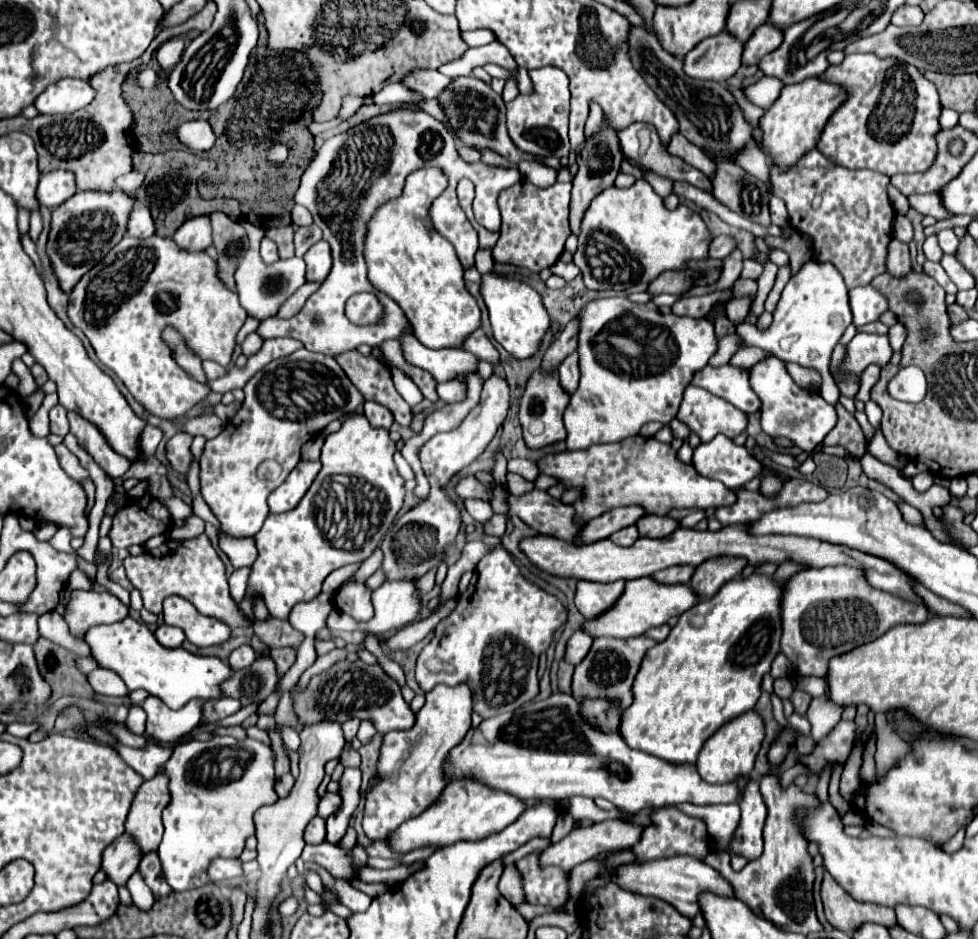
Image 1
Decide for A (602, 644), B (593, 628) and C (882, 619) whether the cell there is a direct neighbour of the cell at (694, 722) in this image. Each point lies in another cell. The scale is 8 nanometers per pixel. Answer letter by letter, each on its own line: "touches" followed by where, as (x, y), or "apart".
A: touches (636, 674)
B: touches (690, 608)
C: touches (779, 617)

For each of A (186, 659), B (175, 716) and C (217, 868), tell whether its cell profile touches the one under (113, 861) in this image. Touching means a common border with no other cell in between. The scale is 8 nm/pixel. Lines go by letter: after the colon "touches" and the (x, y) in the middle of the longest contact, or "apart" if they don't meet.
A: apart
B: apart
C: apart

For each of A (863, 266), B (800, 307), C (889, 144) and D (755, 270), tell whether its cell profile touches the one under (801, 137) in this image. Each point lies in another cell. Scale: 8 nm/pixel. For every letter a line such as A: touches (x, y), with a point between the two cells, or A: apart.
A: touches (795, 163)
B: apart
C: touches (837, 109)
D: apart

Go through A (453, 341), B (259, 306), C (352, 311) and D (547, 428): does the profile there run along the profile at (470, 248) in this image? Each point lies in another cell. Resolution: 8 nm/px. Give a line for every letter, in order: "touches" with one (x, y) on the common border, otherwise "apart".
A: touches (433, 228)
B: touches (266, 318)
C: touches (368, 324)
D: apart

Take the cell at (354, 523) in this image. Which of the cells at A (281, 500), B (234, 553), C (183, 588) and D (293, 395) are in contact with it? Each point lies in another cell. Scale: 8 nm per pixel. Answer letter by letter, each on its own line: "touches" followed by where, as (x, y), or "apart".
A: touches (304, 494)
B: touches (256, 549)
C: touches (242, 613)
D: touches (262, 525)

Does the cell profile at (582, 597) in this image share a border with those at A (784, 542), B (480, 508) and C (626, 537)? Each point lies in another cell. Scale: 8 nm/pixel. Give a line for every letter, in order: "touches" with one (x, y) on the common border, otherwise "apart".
A: touches (601, 582)
B: apart
C: apart

